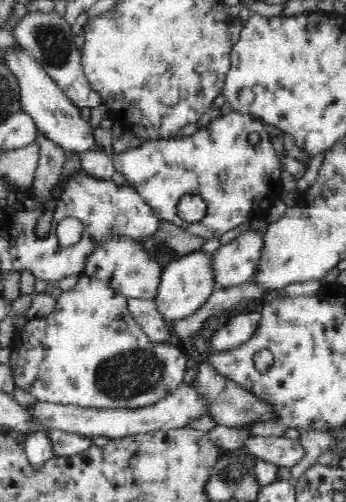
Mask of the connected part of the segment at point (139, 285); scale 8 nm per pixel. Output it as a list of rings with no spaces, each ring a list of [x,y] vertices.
[[[111,235],[97,241],[85,260],[83,274],[102,280],[109,288],[114,288],[128,299],[155,300],[159,294],[159,284],[164,265],[157,256],[143,244],[141,238],[129,235]]]

